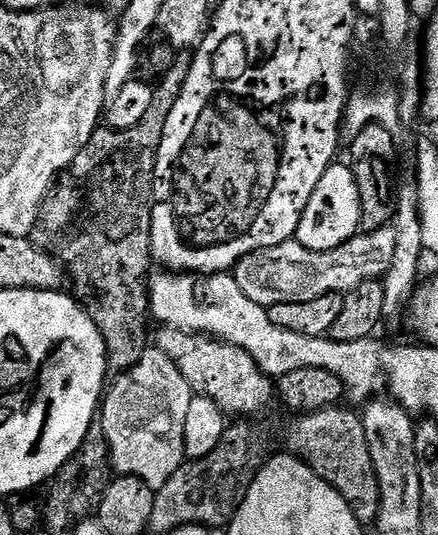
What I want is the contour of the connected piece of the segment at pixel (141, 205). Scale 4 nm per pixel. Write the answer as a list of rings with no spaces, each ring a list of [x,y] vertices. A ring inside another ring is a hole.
[[[181,50],[176,53],[171,70],[167,70],[165,79],[156,81],[155,87],[153,88],[151,106],[147,110],[147,114],[143,114],[143,118],[139,118],[139,122],[135,122],[135,126],[131,126],[130,128],[98,127],[92,138],[87,142],[87,146],[83,146],[83,150],[79,150],[79,154],[69,164],[68,168],[57,177],[53,187],[50,188],[48,194],[45,195],[45,201],[41,203],[41,209],[39,210],[37,221],[31,233],[33,243],[40,246],[45,252],[49,252],[57,260],[60,260],[61,266],[65,269],[71,284],[73,280],[73,289],[71,289],[72,295],[76,297],[81,307],[85,309],[86,314],[91,318],[91,322],[95,322],[95,326],[99,330],[99,334],[105,343],[105,358],[108,371],[113,374],[130,372],[139,362],[139,358],[143,358],[143,354],[151,344],[151,332],[149,336],[151,313],[149,311],[149,285],[147,281],[151,275],[149,260],[152,261],[154,259],[151,222],[153,221],[153,183],[155,182],[157,151],[163,142],[163,130],[165,129],[167,118],[171,118],[171,109],[175,107],[175,102],[179,102],[179,94],[187,82],[187,74],[192,64],[192,51]]]

